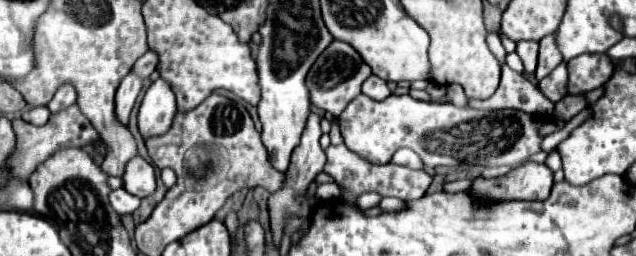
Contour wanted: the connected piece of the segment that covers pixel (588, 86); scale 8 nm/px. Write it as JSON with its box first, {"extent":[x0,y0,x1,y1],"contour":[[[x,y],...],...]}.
{"extent":[568,54,614,94],"contour":[[[582,54],[570,60],[568,94],[590,92],[604,86],[614,72],[614,64],[606,54]]]}

